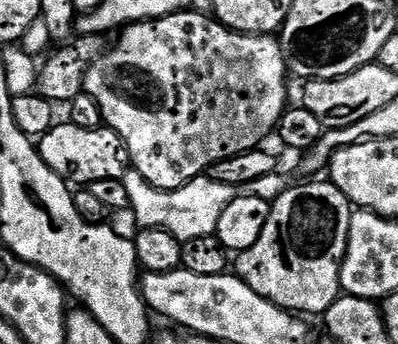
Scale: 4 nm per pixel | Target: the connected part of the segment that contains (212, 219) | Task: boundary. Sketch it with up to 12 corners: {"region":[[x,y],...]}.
{"region":[[126,172],[138,224],[181,242],[213,235],[239,185],[206,174],[174,191]]}

